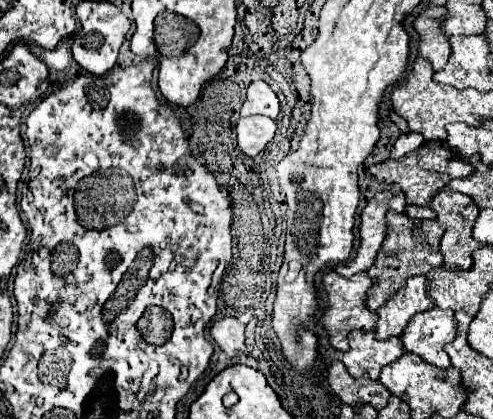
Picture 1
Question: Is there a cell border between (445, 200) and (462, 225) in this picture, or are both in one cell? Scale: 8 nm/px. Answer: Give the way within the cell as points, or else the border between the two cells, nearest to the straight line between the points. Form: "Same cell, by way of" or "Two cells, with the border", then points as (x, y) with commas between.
Same cell, by way of (445, 217)

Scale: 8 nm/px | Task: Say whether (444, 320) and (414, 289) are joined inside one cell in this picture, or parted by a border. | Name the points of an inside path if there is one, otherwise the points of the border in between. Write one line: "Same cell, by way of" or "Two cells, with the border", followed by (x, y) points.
Two cells, with the border (399, 337), (403, 333), (408, 321), (414, 315), (428, 311), (428, 309), (433, 309), (433, 307)

